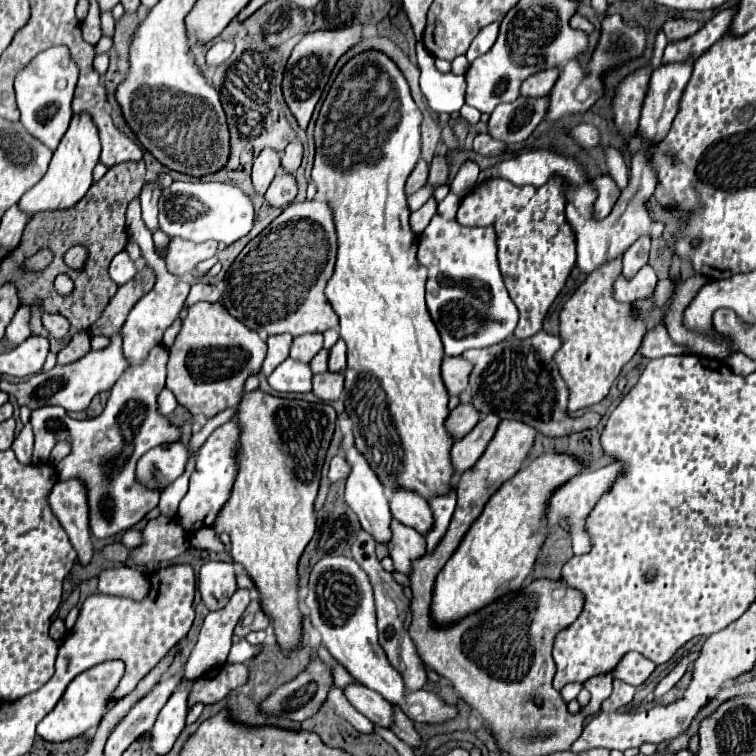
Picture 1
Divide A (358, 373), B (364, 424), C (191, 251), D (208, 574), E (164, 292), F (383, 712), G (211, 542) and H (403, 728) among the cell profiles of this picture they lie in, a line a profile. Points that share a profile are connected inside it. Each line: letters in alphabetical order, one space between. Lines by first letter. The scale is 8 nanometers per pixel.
A B
C
D
E
F
G
H

